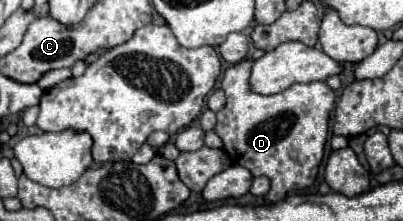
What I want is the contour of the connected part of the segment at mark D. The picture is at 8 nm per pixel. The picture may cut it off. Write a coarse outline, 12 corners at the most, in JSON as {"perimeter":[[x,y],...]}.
{"perimeter":[[254,60],[228,66],[216,134],[272,182],[314,184],[336,94],[326,82],[262,96]]}

